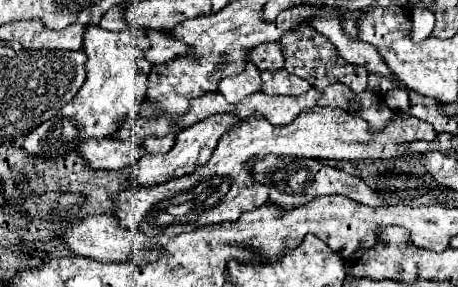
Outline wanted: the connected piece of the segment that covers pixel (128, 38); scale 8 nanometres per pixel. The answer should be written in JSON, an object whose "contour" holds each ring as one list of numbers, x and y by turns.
{"contour":[[99,25,87,27,87,37,83,41,83,51,87,43,87,81,55,119,45,121,35,131,31,131,31,135,27,135,23,143,27,153,43,159,65,157,85,139,113,135,121,127,123,117,127,117,131,111,139,111,147,91,147,75,151,71,151,65,143,59,143,51,149,47,147,35,143,35,143,31,145,29,141,27,127,27,125,31,113,33,101,29]]}

